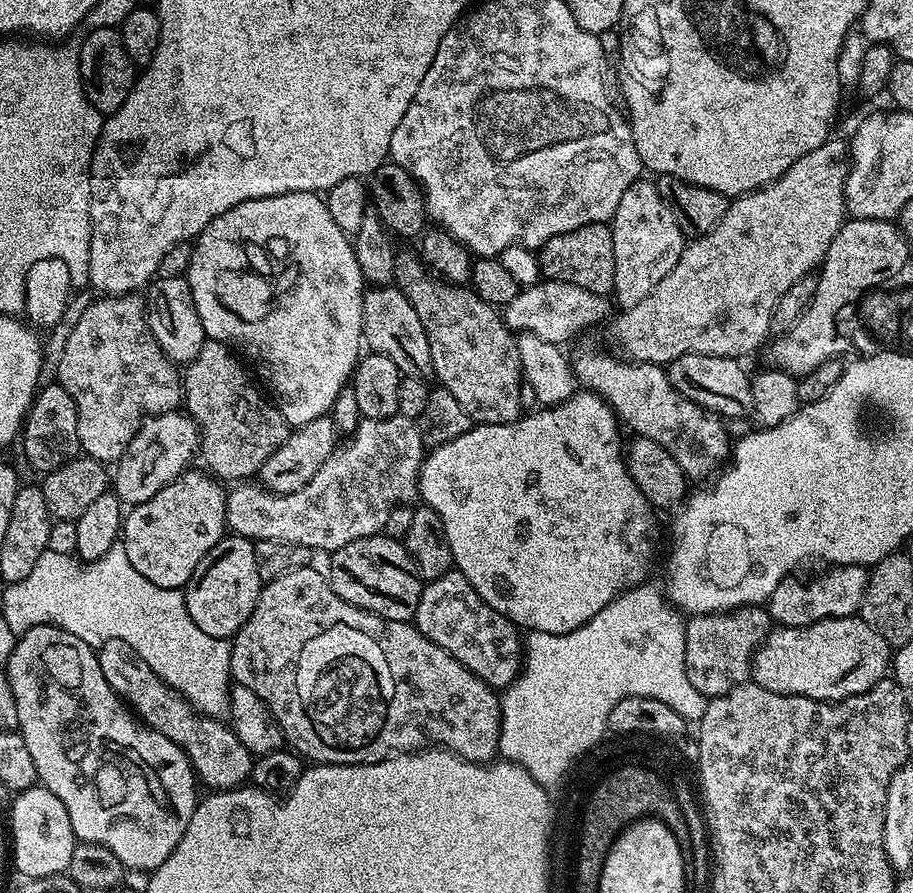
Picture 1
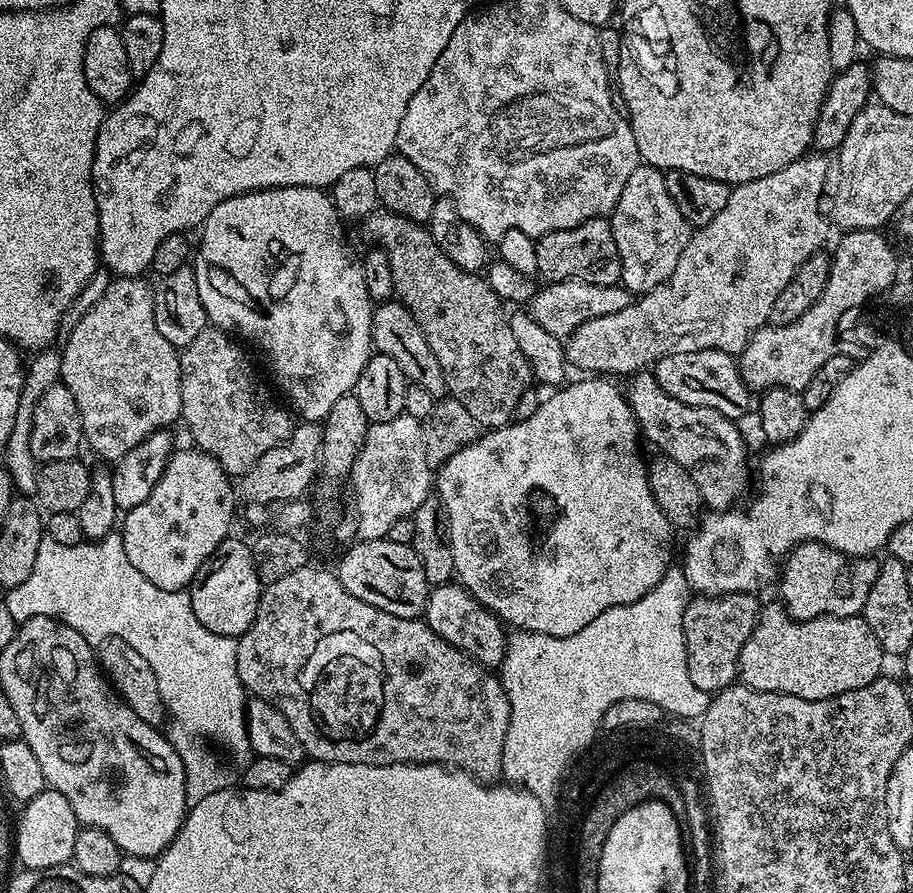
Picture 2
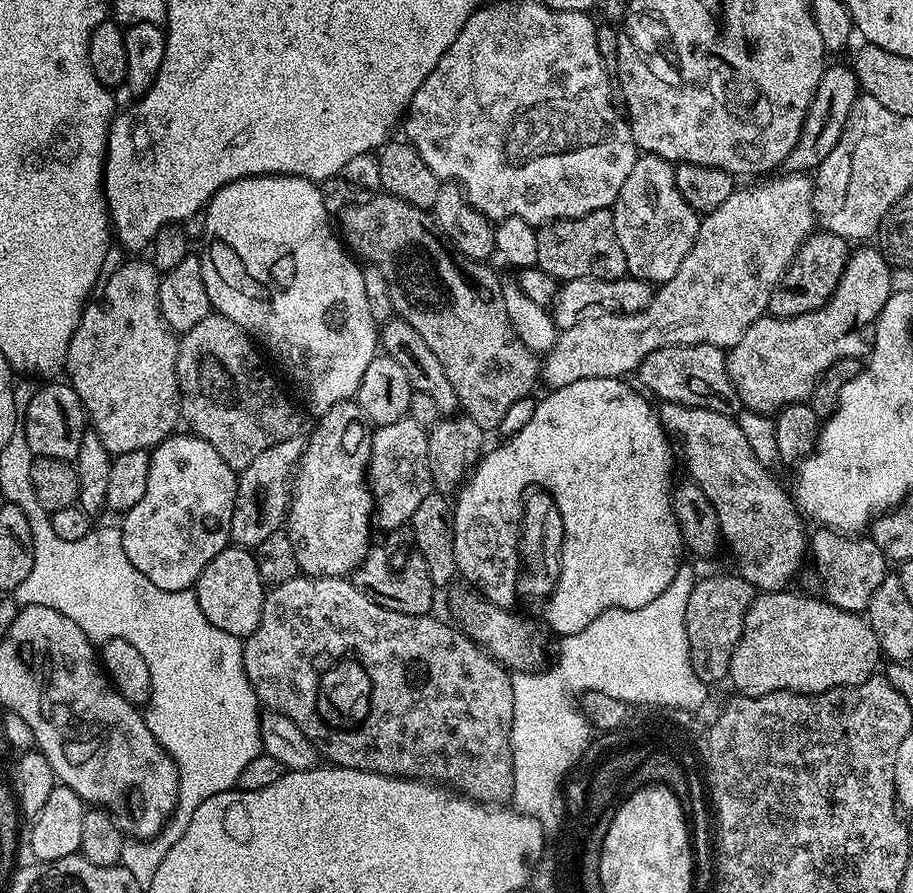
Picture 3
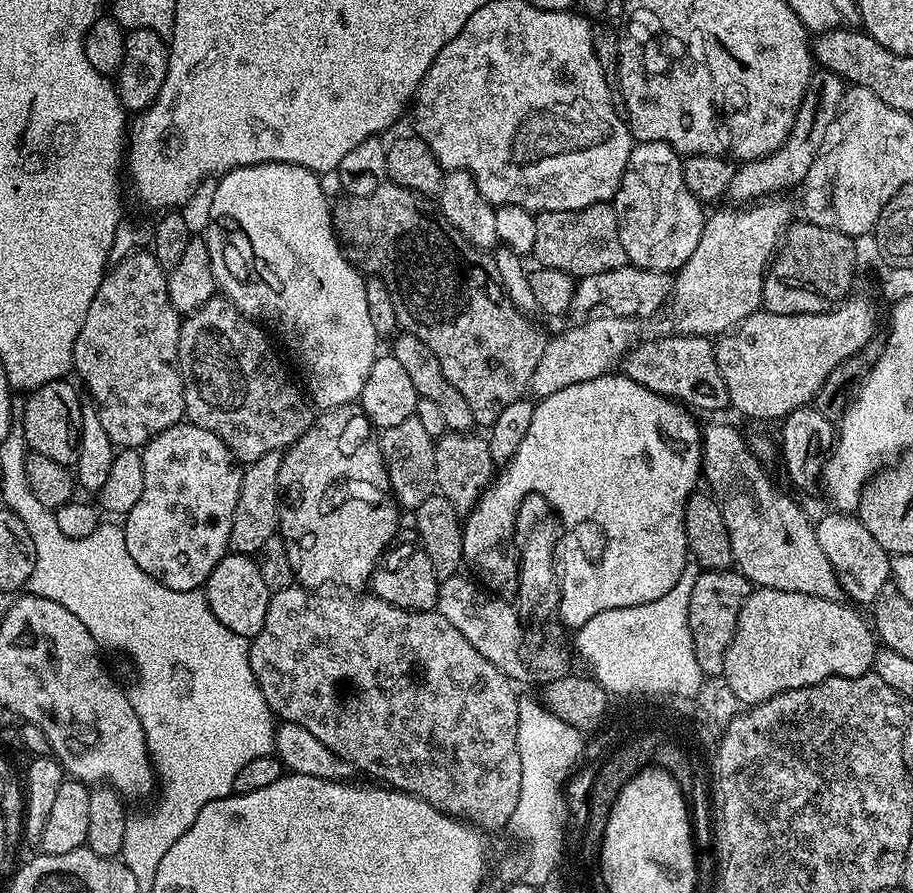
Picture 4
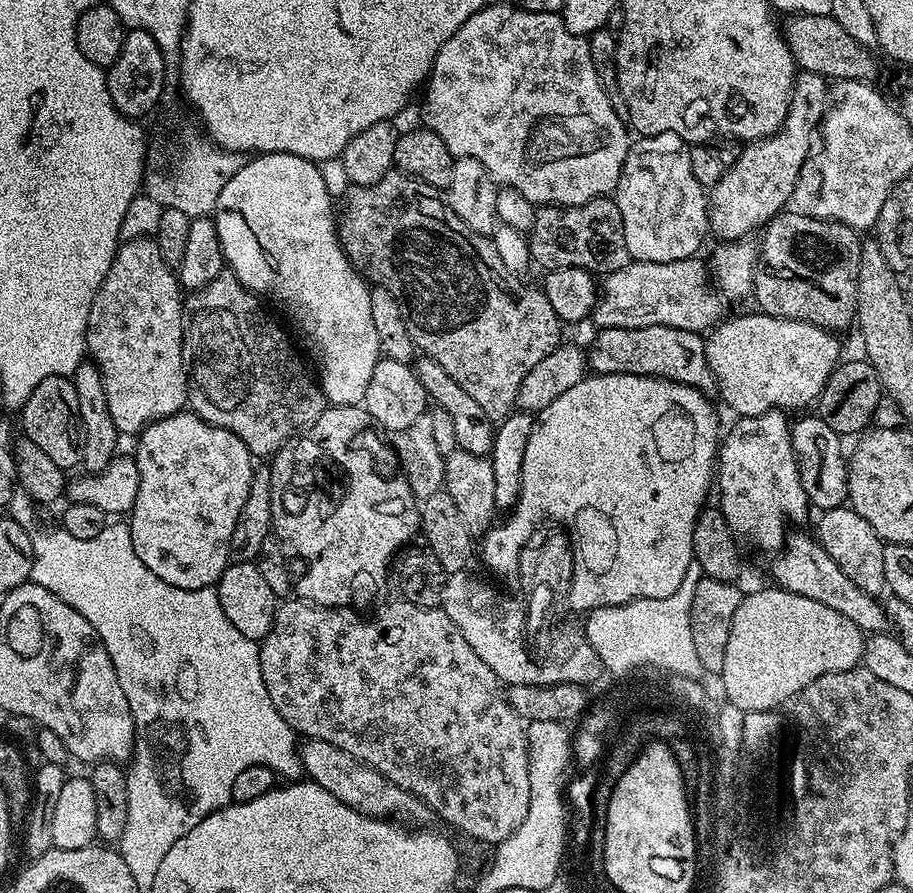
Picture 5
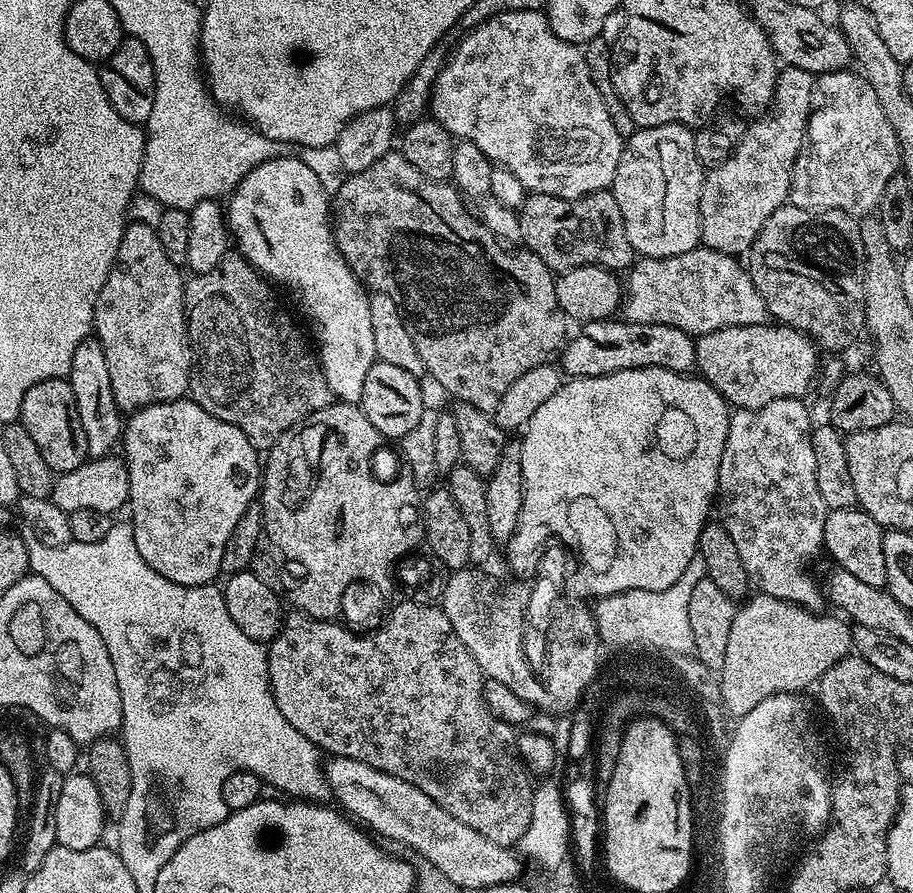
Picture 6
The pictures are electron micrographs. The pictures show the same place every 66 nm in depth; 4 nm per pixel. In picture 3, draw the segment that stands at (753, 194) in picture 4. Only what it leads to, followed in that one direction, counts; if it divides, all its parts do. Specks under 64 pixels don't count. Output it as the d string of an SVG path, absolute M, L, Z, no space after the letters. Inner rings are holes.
M847 63L825 67L822 78L818 82L818 90L808 107L808 113L802 126L802 134L788 156L787 167L793 172L807 173L819 168L820 164L834 150L842 130L846 126L846 118L854 106L858 95L856 74Z

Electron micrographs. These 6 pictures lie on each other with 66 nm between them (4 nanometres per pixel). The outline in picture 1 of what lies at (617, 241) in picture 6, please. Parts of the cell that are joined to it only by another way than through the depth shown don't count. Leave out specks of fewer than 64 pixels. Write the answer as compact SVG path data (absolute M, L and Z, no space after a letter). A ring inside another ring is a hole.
M607 223L578 226L578 230L558 234L540 247L538 257L543 279L570 282L574 286L601 294L611 293L614 289L614 238Z

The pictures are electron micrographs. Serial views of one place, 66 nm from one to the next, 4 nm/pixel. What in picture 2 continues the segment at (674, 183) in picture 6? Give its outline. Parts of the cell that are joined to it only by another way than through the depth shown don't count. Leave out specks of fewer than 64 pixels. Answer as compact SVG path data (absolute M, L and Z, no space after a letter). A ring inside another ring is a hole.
M641 163L634 174L630 174L626 186L622 186L622 194L612 207L610 219L618 246L620 284L632 294L652 292L654 286L670 278L690 235L690 225L666 190L664 172Z

